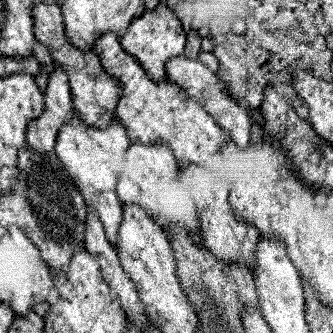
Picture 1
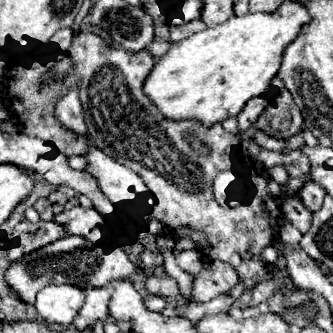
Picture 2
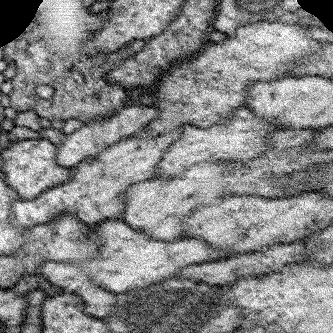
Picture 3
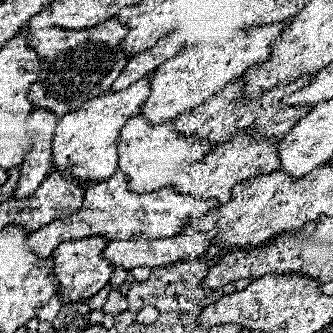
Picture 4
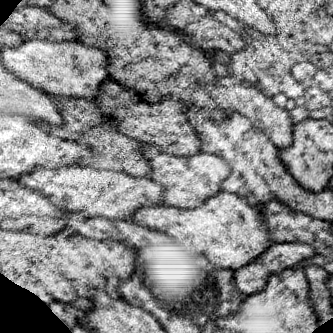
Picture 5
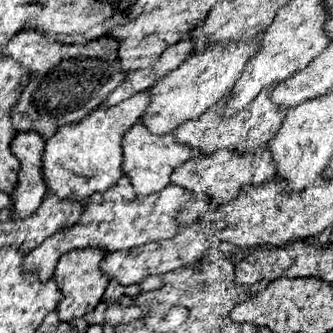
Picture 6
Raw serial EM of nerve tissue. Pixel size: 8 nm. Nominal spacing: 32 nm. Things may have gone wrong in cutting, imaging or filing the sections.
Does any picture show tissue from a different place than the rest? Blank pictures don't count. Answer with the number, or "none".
2

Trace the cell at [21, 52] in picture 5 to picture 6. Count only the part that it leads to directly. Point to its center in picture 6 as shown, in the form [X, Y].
[307, 133]

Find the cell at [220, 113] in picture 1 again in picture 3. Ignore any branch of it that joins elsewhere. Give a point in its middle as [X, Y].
[89, 139]

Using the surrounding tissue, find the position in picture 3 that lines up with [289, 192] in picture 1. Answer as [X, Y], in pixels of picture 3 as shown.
[208, 68]

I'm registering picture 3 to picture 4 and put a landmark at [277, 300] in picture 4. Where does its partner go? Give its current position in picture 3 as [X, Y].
[147, 5]

